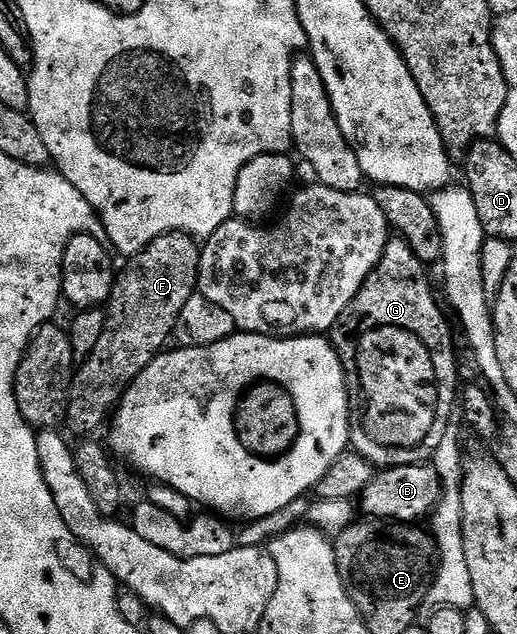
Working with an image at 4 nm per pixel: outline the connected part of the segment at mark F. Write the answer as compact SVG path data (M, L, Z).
M167 232L130 257L124 268L122 265L105 305L107 321L101 339L93 354L86 356L75 369L66 419L73 431L95 434L103 423L106 425L123 393L145 366L168 347L167 339L172 339L185 302L196 295L200 262L201 244L196 237L188 232Z

